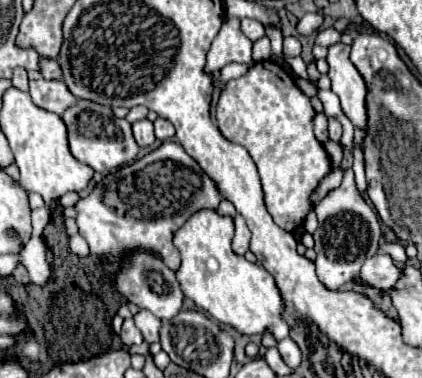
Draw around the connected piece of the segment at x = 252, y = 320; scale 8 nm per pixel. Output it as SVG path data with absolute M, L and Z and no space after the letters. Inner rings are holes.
M202 208L202 210L196 210L182 228L176 230L174 234L174 246L180 250L180 256L182 256L182 264L180 268L176 270L176 278L180 282L180 288L182 292L196 302L198 308L206 310L212 318L216 318L218 322L224 322L224 324L230 324L232 328L236 328L240 334L262 334L268 326L272 328L274 332L274 338L276 340L282 340L288 336L290 328L282 322L280 318L280 310L282 310L282 298L280 298L280 292L274 284L274 278L258 264L252 264L248 262L244 256L238 256L232 252L232 236L234 236L234 220L230 216L222 216L218 214L218 210L212 210L212 208ZM208 262L216 262L216 270L210 270L208 268Z

